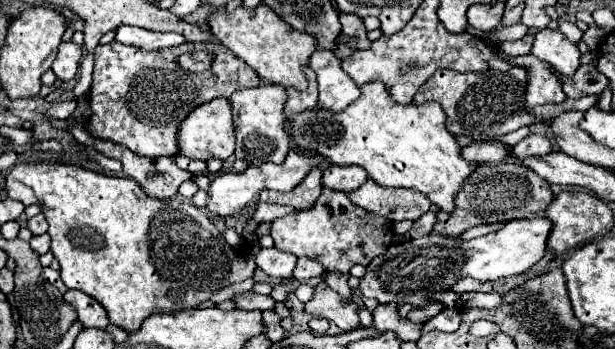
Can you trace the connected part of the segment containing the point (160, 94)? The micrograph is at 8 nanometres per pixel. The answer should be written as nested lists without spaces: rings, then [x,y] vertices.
[[[119,41],[97,45],[93,83],[89,91],[91,117],[87,125],[91,133],[131,149],[145,157],[173,157],[177,155],[177,127],[195,107],[215,97],[231,97],[235,89],[259,85],[259,75],[245,61],[237,59],[221,43],[197,43],[197,49],[215,51],[215,61],[209,71],[189,77],[179,65],[177,57],[185,53],[187,45],[143,51],[123,45]]]

